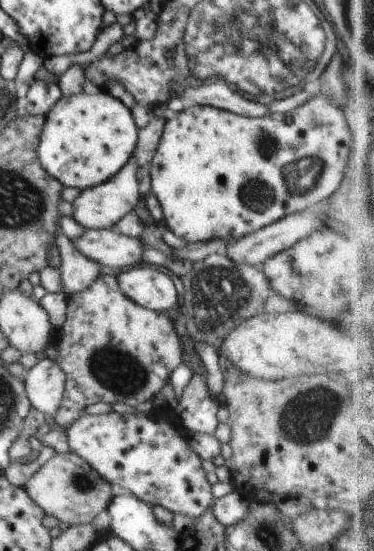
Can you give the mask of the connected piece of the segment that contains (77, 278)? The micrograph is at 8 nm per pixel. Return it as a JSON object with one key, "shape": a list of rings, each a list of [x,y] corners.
{"shape":[[[61,231],[57,232],[55,244],[61,256],[61,283],[70,298],[74,293],[86,290],[105,270],[98,261],[78,252],[73,242]]]}

